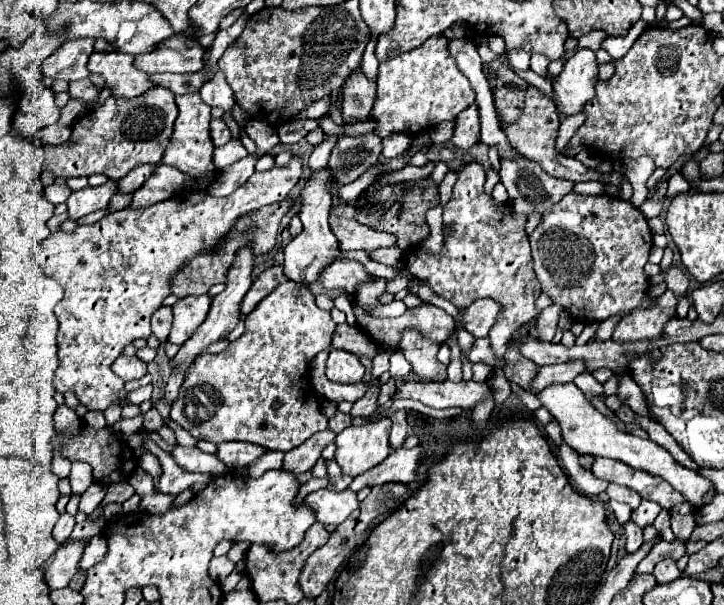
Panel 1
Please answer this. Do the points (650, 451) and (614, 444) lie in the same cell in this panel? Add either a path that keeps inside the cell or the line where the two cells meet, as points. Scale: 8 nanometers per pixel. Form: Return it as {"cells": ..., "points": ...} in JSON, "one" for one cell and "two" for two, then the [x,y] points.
{"cells":"one","points":[[634,458]]}

